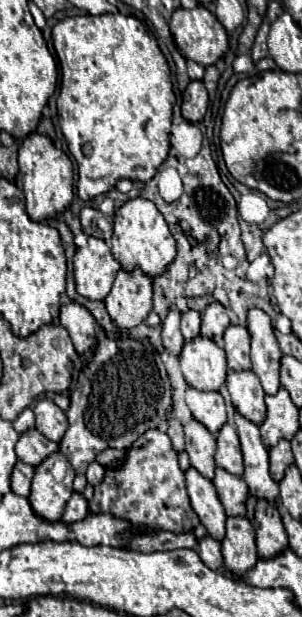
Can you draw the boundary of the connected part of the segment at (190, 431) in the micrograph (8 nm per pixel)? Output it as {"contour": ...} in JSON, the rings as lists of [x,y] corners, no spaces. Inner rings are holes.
{"contour":[[[191,419],[183,429],[185,429],[185,451],[189,453],[191,465],[199,473],[211,479],[215,469],[215,461],[213,461],[215,435],[197,419]]]}

